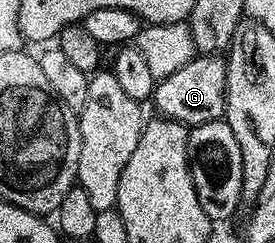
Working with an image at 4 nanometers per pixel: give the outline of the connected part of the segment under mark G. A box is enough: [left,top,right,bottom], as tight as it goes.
[153,54,227,128]

